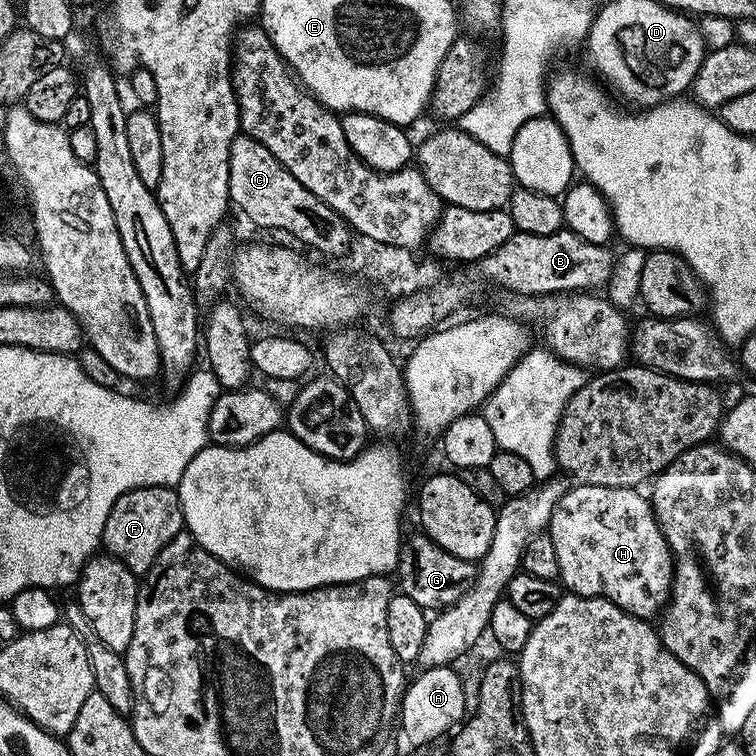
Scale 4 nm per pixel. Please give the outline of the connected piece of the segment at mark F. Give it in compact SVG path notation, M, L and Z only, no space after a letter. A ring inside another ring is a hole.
M153 484L149 488L142 487L130 490L126 494L122 494L122 498L118 498L118 502L114 502L114 506L106 518L102 544L111 555L117 558L126 558L130 571L143 574L150 570L150 566L156 561L158 554L164 549L164 545L171 542L179 532L185 531L185 528L184 511L180 505L179 491L176 488L163 488Z

